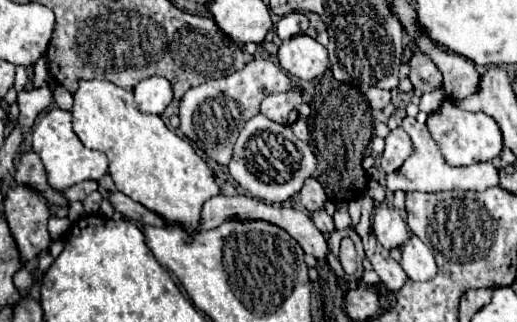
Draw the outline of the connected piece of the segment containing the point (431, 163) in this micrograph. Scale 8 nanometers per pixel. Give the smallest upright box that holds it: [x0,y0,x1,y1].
[387,115,499,193]

